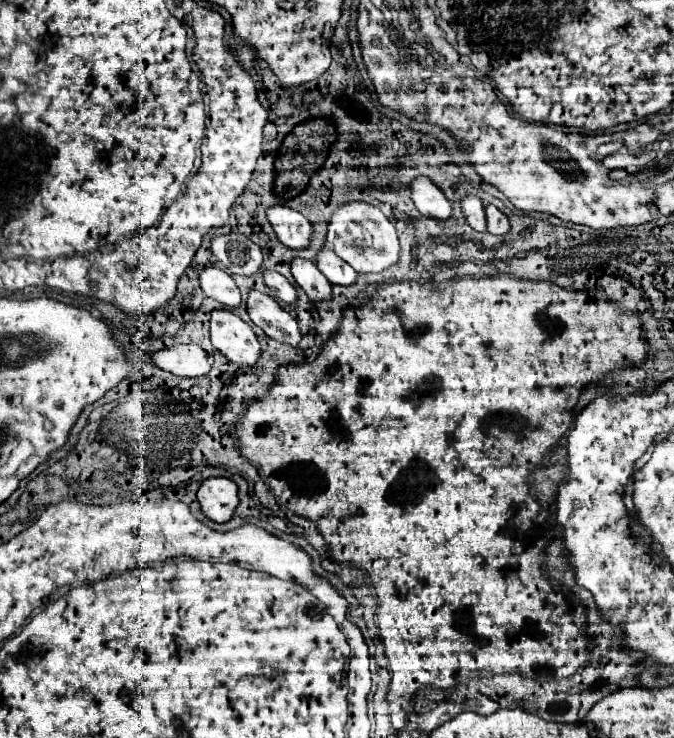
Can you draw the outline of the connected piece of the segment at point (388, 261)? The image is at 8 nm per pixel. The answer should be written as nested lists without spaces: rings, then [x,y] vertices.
[[[348,201],[332,213],[326,241],[332,251],[358,273],[380,273],[386,267],[394,265],[400,253],[400,243],[394,225],[378,207],[364,201]]]

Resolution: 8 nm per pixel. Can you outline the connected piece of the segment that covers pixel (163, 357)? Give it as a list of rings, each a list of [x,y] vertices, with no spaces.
[[[176,345],[152,353],[152,363],[178,377],[200,377],[210,371],[208,353],[198,345]]]

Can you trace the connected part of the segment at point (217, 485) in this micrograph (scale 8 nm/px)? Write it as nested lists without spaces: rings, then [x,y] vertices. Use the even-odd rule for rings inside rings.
[[[224,477],[206,479],[198,489],[198,501],[212,521],[226,523],[234,517],[238,507],[238,487],[234,481]]]

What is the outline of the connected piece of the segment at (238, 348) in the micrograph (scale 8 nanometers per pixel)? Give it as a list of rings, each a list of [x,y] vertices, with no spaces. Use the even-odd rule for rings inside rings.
[[[226,309],[212,311],[210,337],[212,337],[212,345],[234,363],[252,367],[262,355],[260,343],[252,327],[232,311]]]

